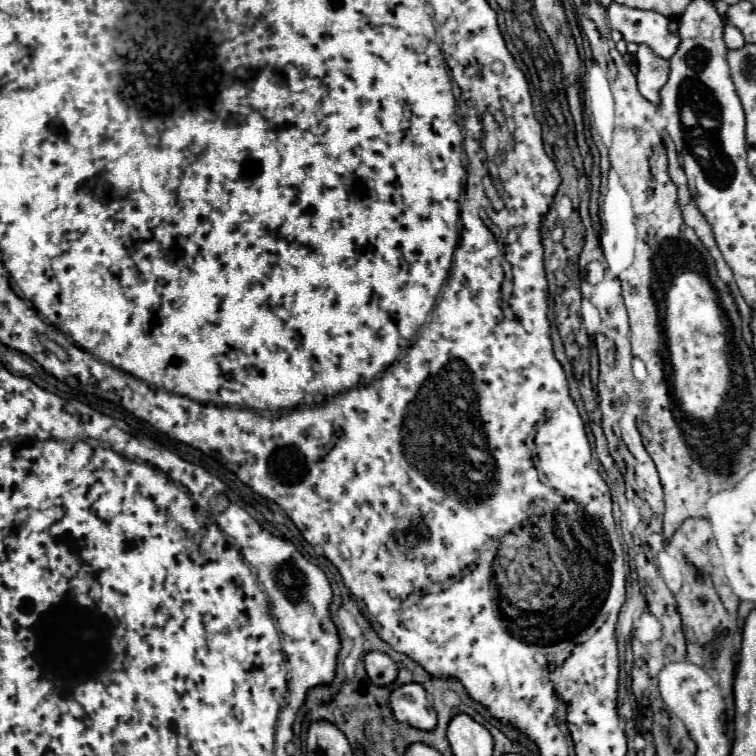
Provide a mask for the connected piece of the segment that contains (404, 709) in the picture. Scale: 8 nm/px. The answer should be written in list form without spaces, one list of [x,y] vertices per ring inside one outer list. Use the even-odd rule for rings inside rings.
[[[404,684],[390,696],[390,706],[398,722],[406,722],[418,730],[434,730],[438,724],[436,712],[420,684]]]

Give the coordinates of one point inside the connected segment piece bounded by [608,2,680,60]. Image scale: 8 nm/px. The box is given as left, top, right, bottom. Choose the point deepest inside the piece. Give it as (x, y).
(639, 26)

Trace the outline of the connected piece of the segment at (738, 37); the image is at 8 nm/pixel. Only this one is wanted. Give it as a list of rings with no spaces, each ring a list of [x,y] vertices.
[[[726,24],[726,28],[724,28],[724,42],[730,50],[742,48],[746,44],[744,38],[742,38],[742,32],[736,26],[730,26],[730,24]]]

